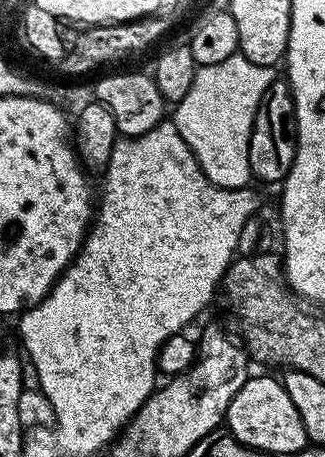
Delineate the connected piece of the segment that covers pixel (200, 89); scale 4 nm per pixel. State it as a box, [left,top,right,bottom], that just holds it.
[173,53,276,189]

